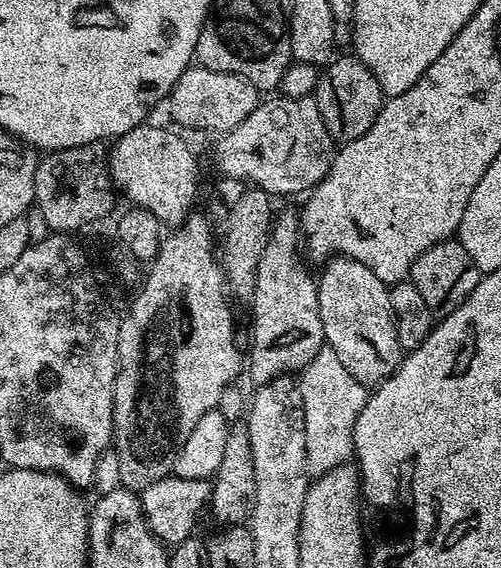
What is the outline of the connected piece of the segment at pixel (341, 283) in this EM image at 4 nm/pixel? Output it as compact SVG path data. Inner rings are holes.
M347 256L328 260L323 270L326 272L319 277L317 286L324 340L359 384L374 388L403 360L390 288L367 266Z

